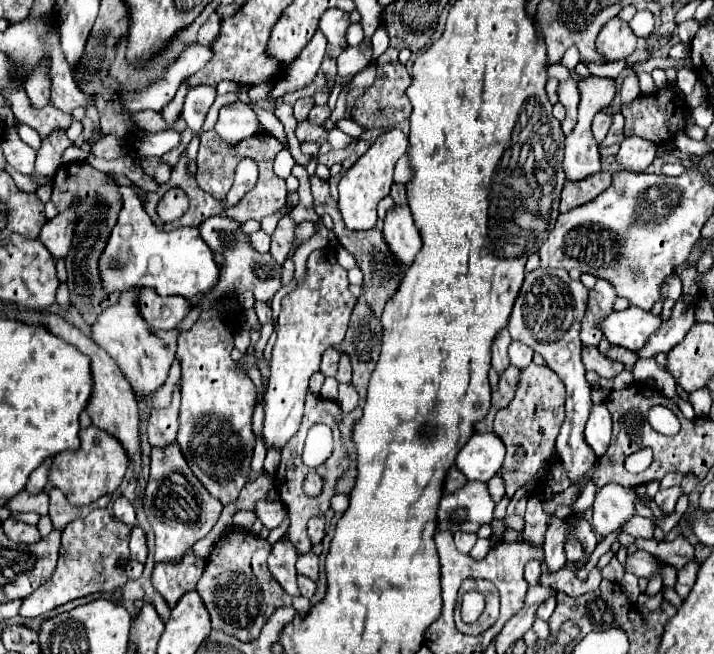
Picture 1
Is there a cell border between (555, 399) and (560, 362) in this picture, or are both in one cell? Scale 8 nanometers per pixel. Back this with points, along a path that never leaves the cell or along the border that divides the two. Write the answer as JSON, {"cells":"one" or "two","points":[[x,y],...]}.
{"cells":"two","points":[[545,365],[552,368],[553,372],[559,375],[566,388],[566,416],[555,440],[558,459]]}

